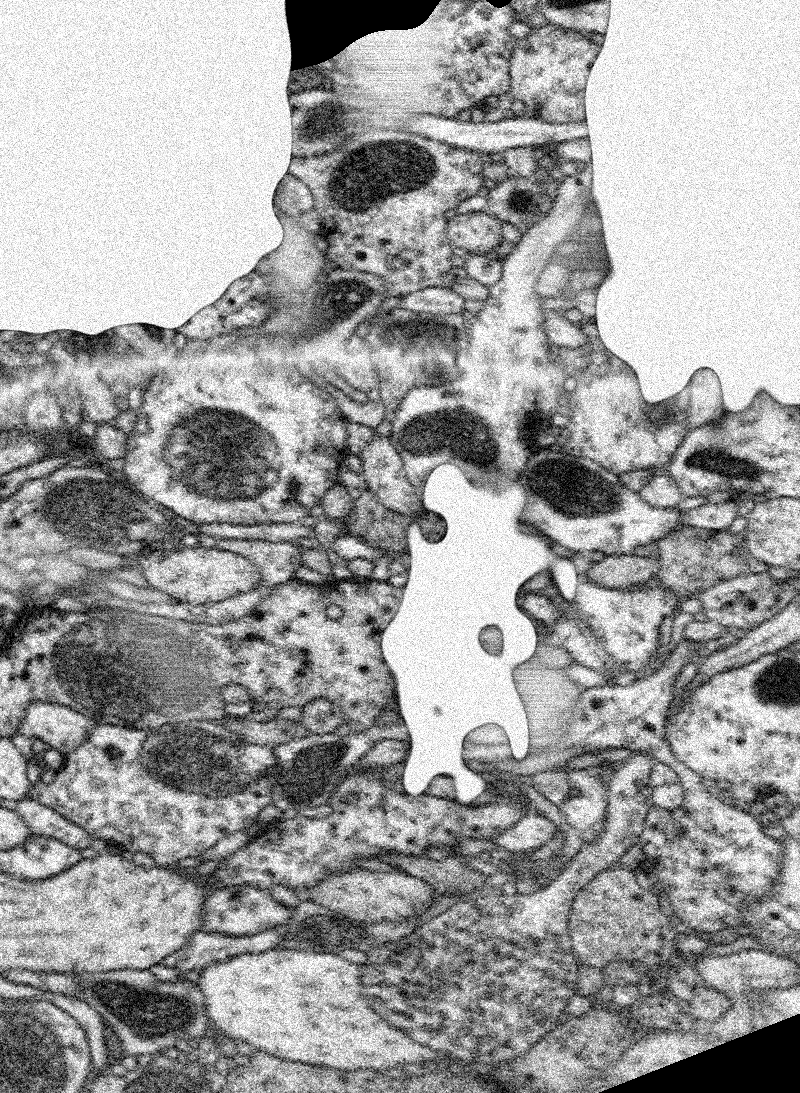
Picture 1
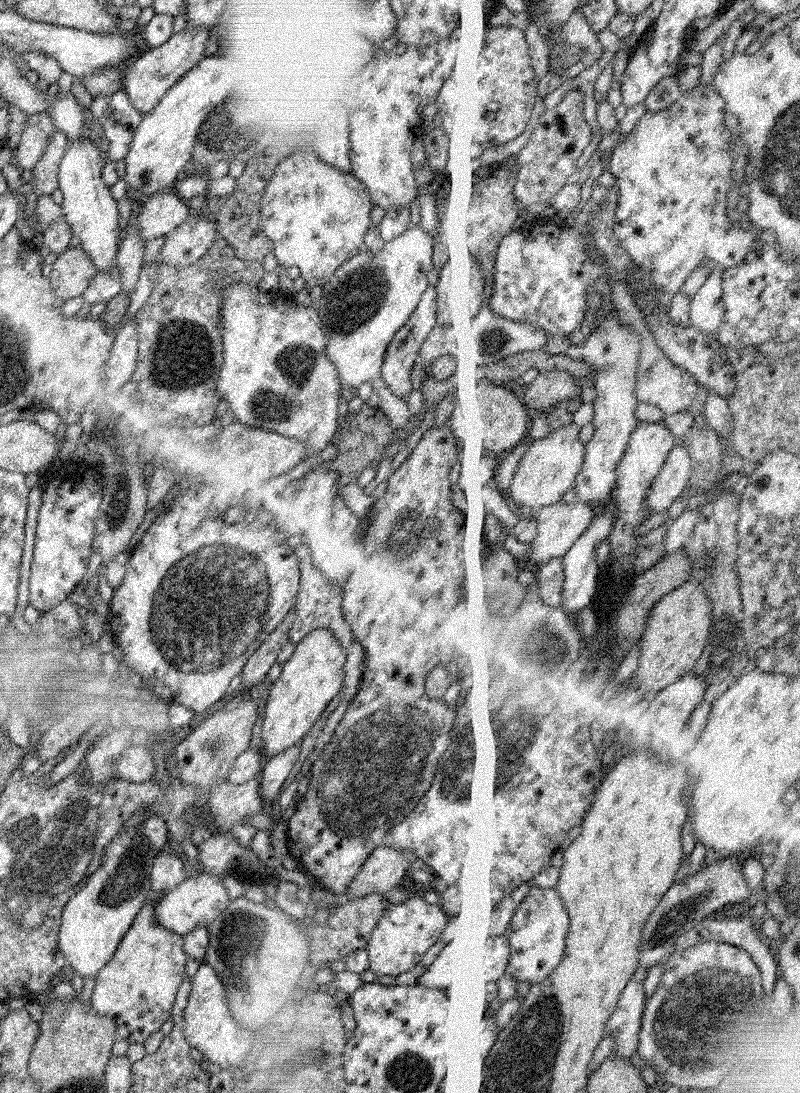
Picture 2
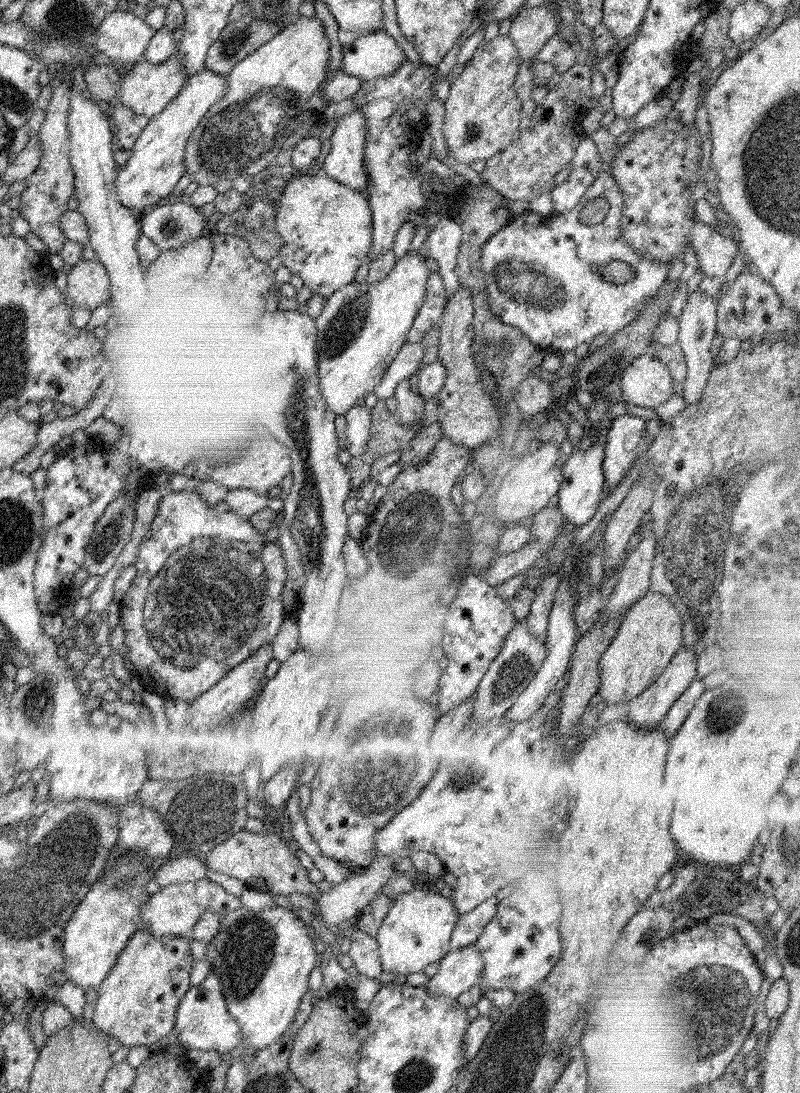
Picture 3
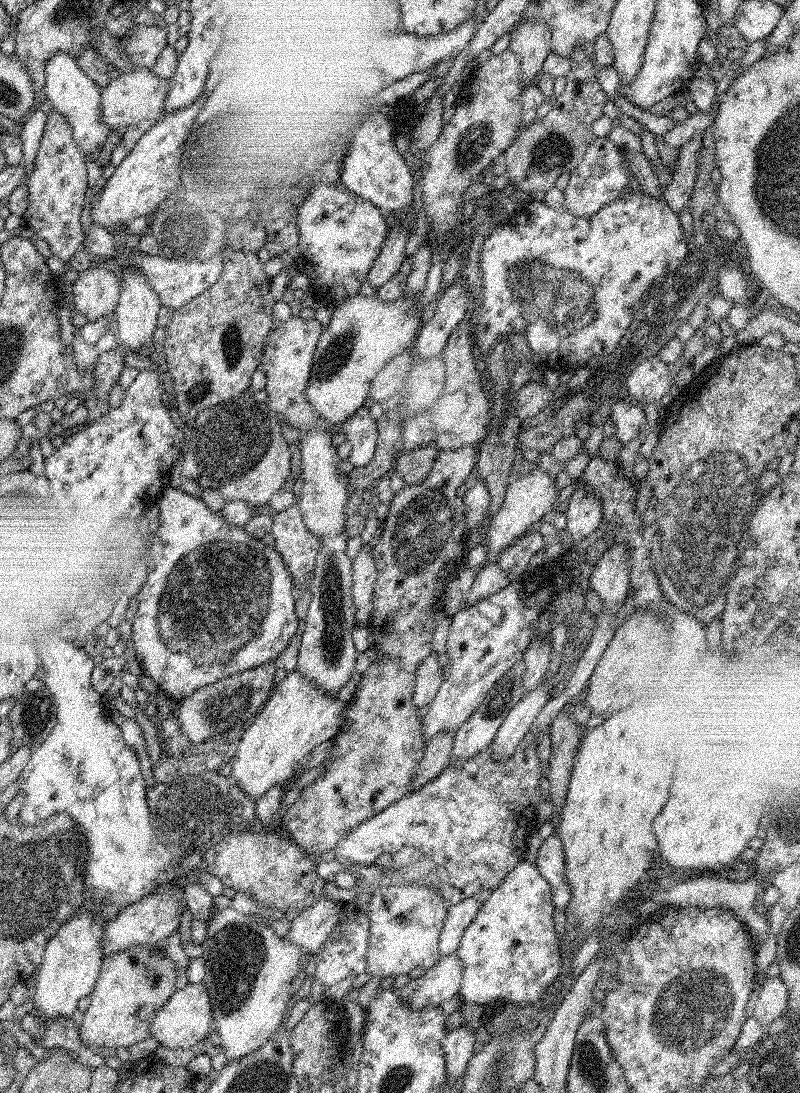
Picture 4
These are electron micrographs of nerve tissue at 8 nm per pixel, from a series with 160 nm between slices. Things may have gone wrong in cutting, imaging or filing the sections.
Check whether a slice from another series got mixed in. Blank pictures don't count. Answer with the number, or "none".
none

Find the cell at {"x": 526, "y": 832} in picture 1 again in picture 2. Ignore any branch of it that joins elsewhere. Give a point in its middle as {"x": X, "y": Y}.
{"x": 676, "y": 474}

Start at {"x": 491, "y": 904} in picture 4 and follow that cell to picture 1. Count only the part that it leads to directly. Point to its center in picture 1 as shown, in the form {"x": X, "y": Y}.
{"x": 41, "y": 858}

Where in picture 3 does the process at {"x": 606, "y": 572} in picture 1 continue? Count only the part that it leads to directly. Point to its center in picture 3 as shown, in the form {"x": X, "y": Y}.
{"x": 470, "y": 418}

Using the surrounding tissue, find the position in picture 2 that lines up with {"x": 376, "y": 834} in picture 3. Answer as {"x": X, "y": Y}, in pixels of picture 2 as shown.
{"x": 362, "y": 837}

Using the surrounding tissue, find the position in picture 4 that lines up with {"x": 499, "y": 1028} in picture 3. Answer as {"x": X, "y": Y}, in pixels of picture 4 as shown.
{"x": 492, "y": 1027}

